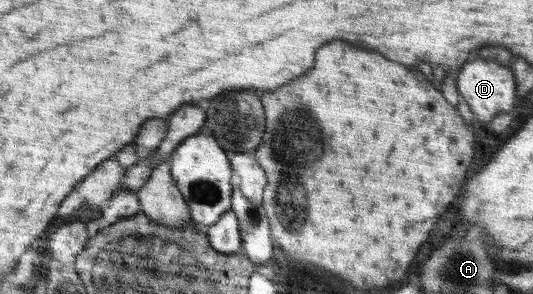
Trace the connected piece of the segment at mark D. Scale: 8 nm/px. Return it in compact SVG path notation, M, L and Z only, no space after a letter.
M475 60L475 62L467 62L459 76L457 76L457 86L459 86L459 94L465 102L470 106L471 112L475 116L475 120L481 122L483 126L490 124L495 116L502 112L513 112L513 108L517 106L516 82L513 72L493 60Z

